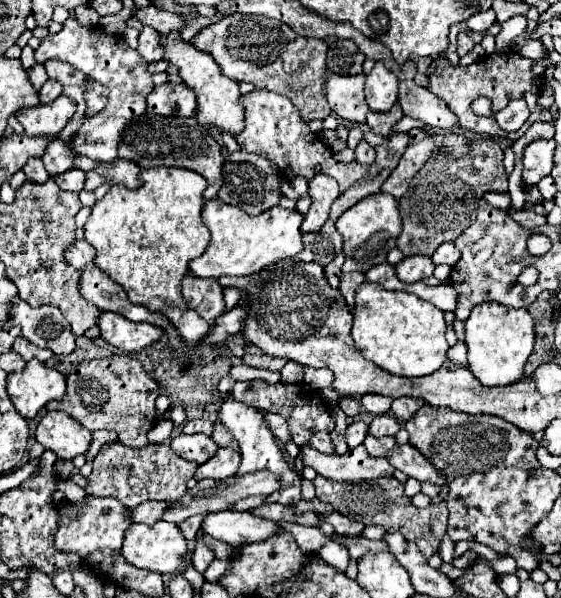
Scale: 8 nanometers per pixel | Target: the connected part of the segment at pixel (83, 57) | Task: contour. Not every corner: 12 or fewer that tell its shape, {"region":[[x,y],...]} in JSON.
{"region":[[67,19],[35,51],[109,87],[73,151],[117,157],[123,125],[155,87],[121,35]]}

